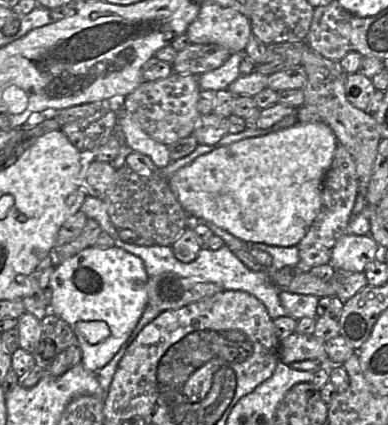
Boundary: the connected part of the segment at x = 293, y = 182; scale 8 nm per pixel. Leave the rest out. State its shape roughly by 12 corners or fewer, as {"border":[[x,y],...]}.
{"border":[[297,123],[199,156],[168,184],[190,217],[296,246],[338,145]]}

